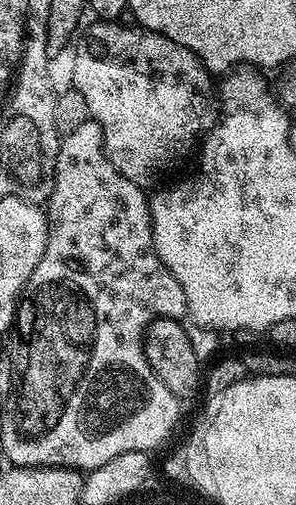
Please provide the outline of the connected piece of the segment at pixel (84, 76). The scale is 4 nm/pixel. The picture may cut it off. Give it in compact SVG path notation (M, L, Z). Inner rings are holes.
M99 20L98 25L94 25L86 33L86 38L82 41L82 46L78 49L78 54L74 57L74 66L70 69L70 77L72 80L72 88L84 97L84 103L88 105L90 117L96 123L100 123L100 131L104 135L104 147L106 149L106 158L112 163L112 167L116 167L116 171L120 171L120 175L124 175L124 179L128 179L132 183L143 187L149 187L161 173L169 171L173 165L178 165L190 153L190 148L197 146L199 142L205 138L218 123L220 116L220 105L216 100L216 85L212 80L212 74L202 60L192 51L188 51L188 47L184 47L180 43L176 43L172 39L168 39L159 33L153 33L151 29L143 29L135 27L133 24L122 25L123 23L115 23L113 21Z

